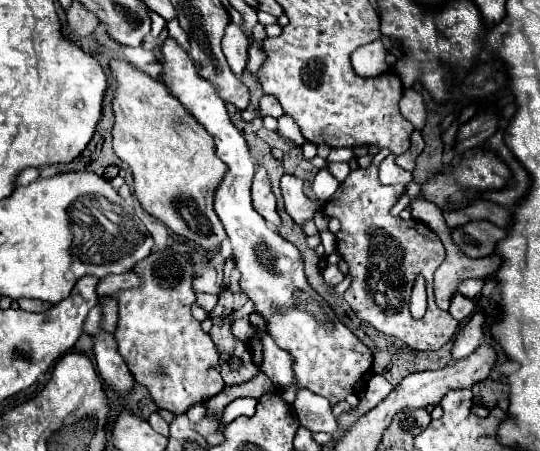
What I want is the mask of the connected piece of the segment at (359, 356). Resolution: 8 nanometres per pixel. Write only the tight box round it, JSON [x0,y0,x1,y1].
[159,38,373,406]

